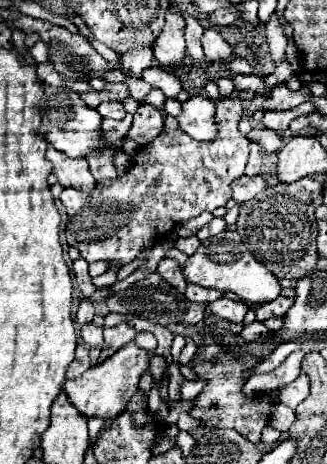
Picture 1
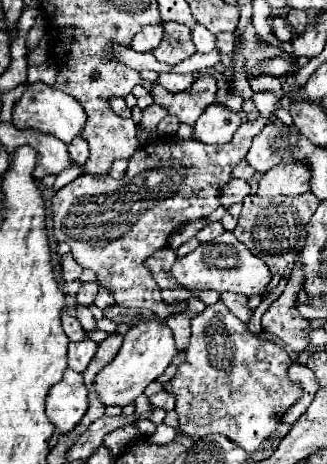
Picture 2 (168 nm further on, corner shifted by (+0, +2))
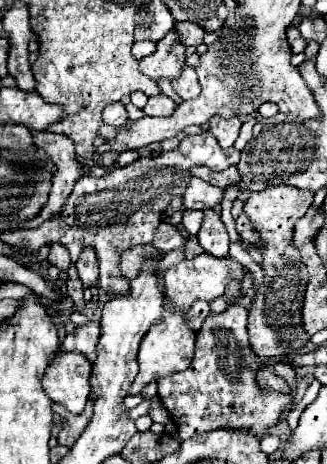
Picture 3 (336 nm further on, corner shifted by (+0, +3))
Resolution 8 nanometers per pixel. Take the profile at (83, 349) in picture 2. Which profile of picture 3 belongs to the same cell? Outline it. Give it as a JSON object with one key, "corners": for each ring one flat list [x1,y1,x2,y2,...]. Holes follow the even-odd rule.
{"corners":[[91,322,89,326,77,326,75,332,65,336,61,346,65,352,81,352,89,362,95,362,99,346,99,324]]}

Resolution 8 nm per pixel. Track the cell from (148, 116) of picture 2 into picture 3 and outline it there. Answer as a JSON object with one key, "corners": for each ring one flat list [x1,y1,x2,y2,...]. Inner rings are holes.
{"corners":[[153,96,143,108,147,116,171,116,175,112,175,102,169,96]]}

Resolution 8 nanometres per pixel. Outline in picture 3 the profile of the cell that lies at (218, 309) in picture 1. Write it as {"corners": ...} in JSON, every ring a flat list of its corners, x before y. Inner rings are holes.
{"corners":[[231,304,225,312,211,312,205,318,201,330,197,332,191,366,179,374,159,378,157,386,161,402,169,410,181,440,213,430,243,430,263,438,279,424,283,412,293,404,297,394,297,372,291,364,275,362,273,358,263,360,253,354,247,336,247,308],[265,368,281,376,287,382,289,392,275,392,259,386,257,372]]}

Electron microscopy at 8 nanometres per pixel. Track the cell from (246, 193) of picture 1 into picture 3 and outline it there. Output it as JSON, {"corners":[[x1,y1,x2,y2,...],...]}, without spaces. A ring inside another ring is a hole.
{"corners":[[191,178,185,190,183,206,189,210,205,210,205,208,215,208,217,204,223,202,225,188,217,188,201,178]]}

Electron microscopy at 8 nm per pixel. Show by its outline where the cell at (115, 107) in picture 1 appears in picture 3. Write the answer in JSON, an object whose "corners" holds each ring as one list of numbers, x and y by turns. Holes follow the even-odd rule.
{"corners":[[111,102,103,110,103,122,111,126,123,126,127,122,127,110,121,102]]}

